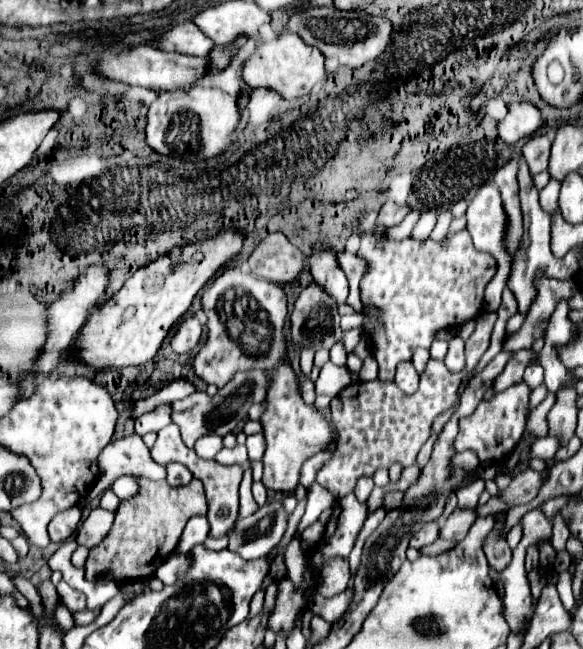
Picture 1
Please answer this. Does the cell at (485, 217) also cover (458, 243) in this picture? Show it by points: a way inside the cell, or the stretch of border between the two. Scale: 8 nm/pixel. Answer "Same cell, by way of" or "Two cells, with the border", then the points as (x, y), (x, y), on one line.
Two cells, with the border (466, 229), (471, 235), (474, 247), (478, 251), (491, 254), (496, 260), (496, 275), (487, 284), (484, 291), (484, 309)

